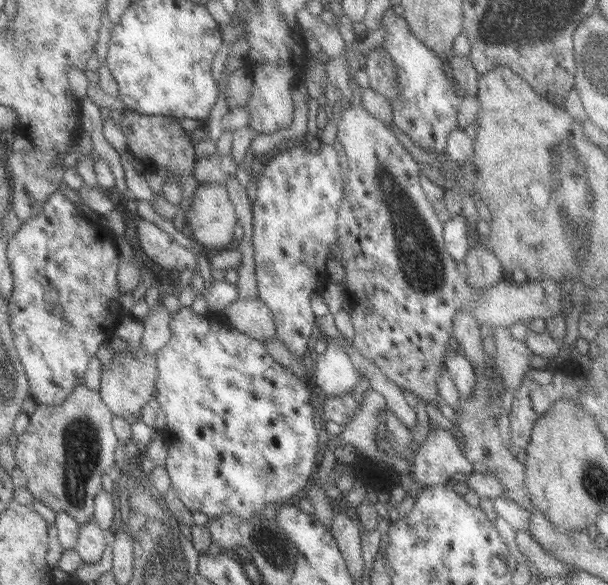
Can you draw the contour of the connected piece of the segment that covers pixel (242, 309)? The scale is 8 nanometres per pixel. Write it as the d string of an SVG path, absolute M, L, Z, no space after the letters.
M257 297L236 299L222 310L222 314L232 328L251 339L263 342L275 337L273 317Z

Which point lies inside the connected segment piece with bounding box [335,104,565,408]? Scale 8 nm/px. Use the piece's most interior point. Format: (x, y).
(405, 290)

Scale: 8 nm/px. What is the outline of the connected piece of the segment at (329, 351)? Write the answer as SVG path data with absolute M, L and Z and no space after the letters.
M328 342L325 352L315 357L313 384L326 397L340 396L351 392L359 382L358 372L351 366L345 348Z

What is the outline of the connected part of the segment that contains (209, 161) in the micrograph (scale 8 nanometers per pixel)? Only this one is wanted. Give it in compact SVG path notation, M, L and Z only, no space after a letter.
M213 153L205 158L196 158L192 176L199 184L220 184L235 177L236 164L231 156Z

